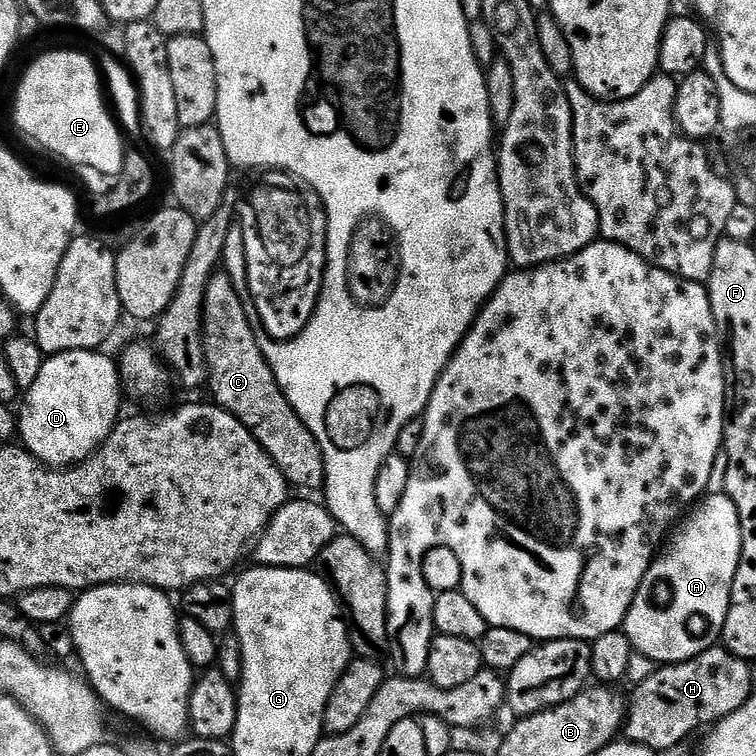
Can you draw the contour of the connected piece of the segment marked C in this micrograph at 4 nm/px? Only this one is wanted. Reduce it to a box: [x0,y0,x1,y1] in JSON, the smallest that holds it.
[202,271,326,488]

